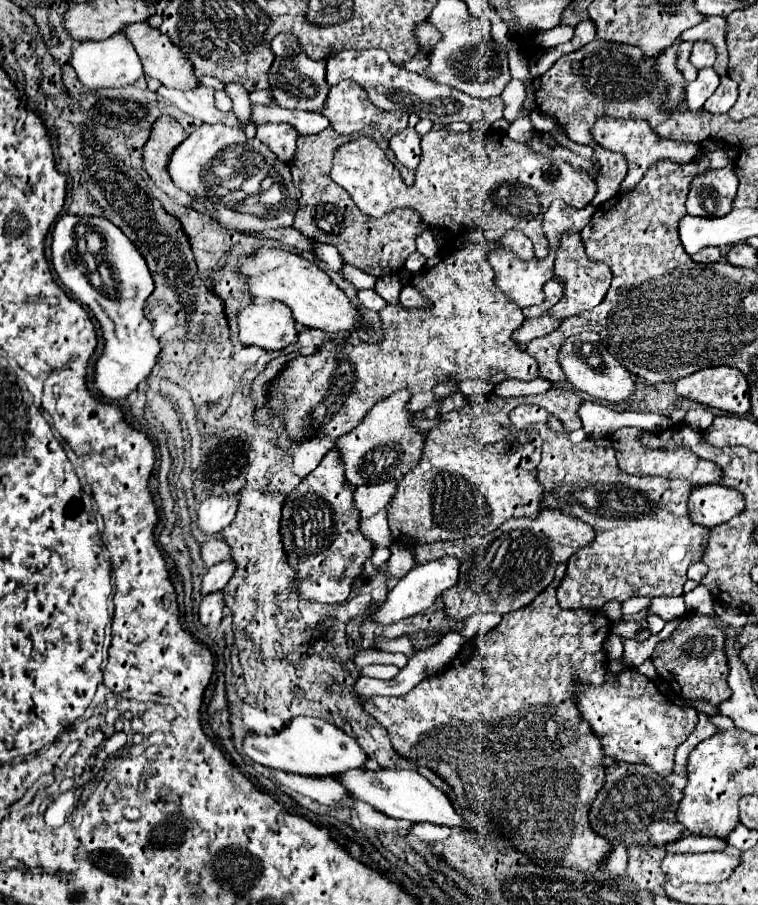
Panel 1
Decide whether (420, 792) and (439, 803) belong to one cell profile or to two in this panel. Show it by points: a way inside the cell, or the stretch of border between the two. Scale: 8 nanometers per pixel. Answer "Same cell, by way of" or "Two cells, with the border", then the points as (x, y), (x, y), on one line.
Same cell, by way of (428, 798)

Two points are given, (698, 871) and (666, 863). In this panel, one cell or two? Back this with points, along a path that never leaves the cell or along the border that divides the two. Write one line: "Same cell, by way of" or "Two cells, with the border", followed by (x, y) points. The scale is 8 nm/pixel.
Same cell, by way of (698, 869)

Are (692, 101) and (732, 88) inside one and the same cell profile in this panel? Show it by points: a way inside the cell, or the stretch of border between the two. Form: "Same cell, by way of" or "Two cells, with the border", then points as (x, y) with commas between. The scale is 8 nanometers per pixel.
Two cells, with the border (703, 109), (707, 99), (711, 96), (711, 94), (713, 94), (713, 92), (715, 92), (717, 86), (719, 86), (720, 77)

